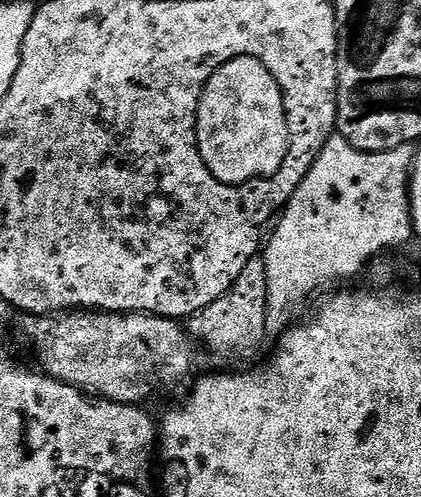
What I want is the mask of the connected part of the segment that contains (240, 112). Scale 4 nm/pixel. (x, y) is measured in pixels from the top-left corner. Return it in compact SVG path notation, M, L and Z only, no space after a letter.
M235 57L222 65L206 82L198 104L198 148L203 163L222 183L238 186L254 178L275 175L288 154L290 139L283 93L276 78L259 58Z

